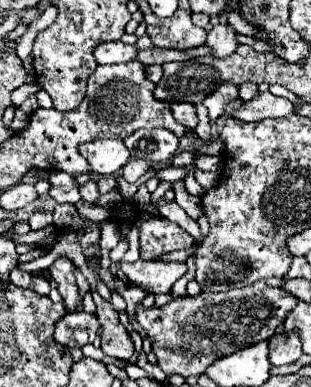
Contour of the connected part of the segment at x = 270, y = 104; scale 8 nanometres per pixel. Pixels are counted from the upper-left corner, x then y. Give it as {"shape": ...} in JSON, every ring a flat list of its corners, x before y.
{"shape":[[269,91,255,95,253,99,245,101,237,111,231,113,233,119,239,121,263,121,263,119,279,119,279,117,289,117,293,115,293,103,281,97,271,95]]}

